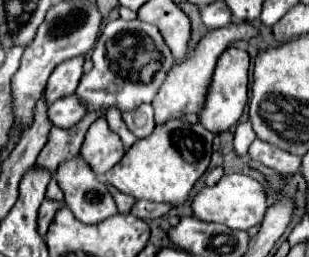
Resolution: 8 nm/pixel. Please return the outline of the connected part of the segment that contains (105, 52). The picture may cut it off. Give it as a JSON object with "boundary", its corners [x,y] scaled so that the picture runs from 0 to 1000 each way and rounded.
{"boundary":[[[392,70],[340,93],[301,210],[301,272],[275,288],[249,335],[249,374],[288,405],[288,436],[353,412],[385,412],[392,436],[430,428],[469,397],[489,397],[508,366],[508,342],[528,327],[547,265],[566,249],[540,171],[528,163],[515,117],[476,86],[424,78],[405,86]]]}

